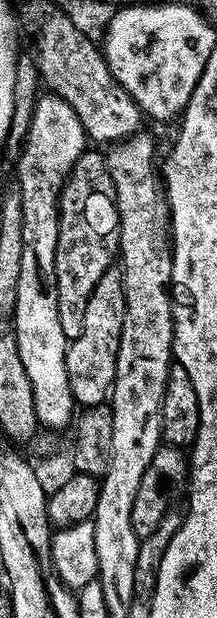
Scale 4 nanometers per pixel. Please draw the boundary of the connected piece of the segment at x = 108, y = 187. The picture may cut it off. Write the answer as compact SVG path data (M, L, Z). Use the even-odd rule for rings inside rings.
M95 149L84 150L75 162L59 194L59 232L55 250L57 317L61 317L61 333L65 333L69 341L81 337L89 293L93 293L97 281L101 281L101 273L116 262L119 250L119 210L115 204L113 177L106 158L91 150Z

